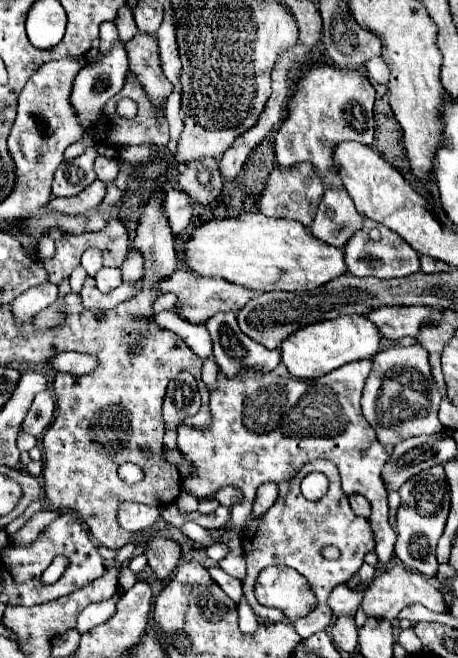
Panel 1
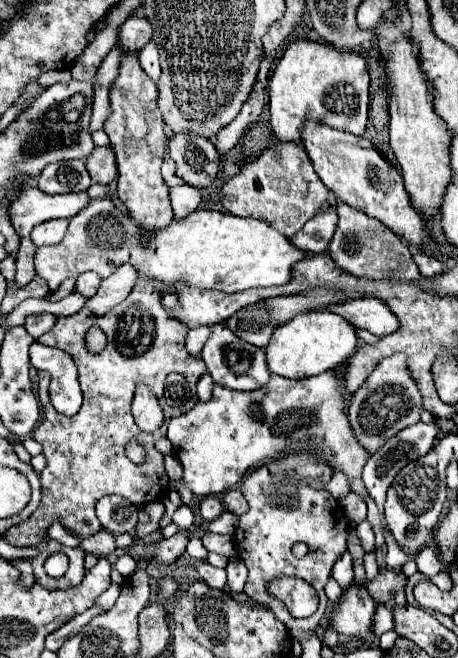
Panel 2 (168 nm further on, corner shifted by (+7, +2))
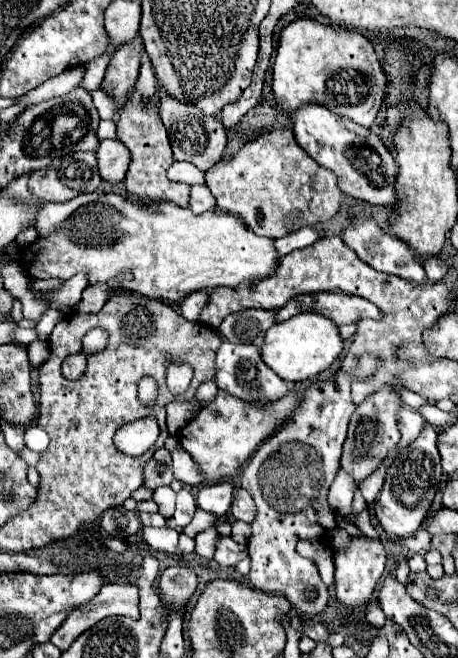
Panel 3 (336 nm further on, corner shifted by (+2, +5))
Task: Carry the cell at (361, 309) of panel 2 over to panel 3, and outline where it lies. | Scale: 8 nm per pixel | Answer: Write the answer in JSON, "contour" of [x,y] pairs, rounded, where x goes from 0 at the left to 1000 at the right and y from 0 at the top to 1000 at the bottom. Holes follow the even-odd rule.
{"contour":[[[694,442],[694,445],[664,445],[655,451],[633,454],[616,470],[603,473],[603,488],[616,491],[655,476],[699,476],[725,485],[734,494],[777,491],[782,485],[799,485],[799,482],[808,485],[834,482],[825,467],[817,467],[808,457],[790,451],[734,445],[734,442]]]}

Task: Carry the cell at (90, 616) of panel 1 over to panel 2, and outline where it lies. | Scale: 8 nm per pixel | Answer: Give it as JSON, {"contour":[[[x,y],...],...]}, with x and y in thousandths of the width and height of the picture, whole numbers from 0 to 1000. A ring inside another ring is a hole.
{"contour":[[[242,888],[242,891],[238,891],[238,897],[234,897],[234,900],[225,900],[225,903],[221,903],[221,906],[207,912],[207,921],[225,924],[229,930],[234,930],[234,927],[242,927],[242,924],[251,921],[255,906],[260,906],[260,894],[264,894],[264,891]]]}

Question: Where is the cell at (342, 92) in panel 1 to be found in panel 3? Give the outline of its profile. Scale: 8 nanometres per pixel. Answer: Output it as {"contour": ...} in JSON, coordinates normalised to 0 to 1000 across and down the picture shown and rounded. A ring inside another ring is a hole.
{"contour":[[[646,29],[611,50],[598,93],[598,147],[607,163],[642,169],[659,157],[699,157],[808,193],[843,147],[843,114],[812,65],[777,44]]]}

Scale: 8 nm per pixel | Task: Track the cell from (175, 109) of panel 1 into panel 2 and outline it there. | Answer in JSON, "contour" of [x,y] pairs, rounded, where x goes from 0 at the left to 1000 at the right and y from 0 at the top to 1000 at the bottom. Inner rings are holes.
{"contour":[[[360,237],[360,242],[356,243],[356,272],[367,283],[404,280],[400,274],[391,274],[391,271],[382,267],[382,246],[378,246],[369,237]]]}

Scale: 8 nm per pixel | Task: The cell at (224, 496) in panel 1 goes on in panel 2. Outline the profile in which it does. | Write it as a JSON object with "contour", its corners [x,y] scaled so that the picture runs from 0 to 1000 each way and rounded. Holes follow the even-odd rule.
{"contour":[[[504,742],[496,745],[496,751],[487,754],[487,766],[500,778],[509,781],[535,781],[539,778],[539,763],[535,763],[535,754],[517,745],[517,742]]]}

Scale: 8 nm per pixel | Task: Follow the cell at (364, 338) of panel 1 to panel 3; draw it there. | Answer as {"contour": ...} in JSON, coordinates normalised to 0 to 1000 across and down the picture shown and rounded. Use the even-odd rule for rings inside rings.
{"contour":[[[664,476],[646,479],[620,491],[603,491],[581,503],[576,524],[568,527],[572,549],[603,564],[620,579],[651,582],[668,576],[686,576],[694,567],[716,561],[725,549],[742,540],[751,521],[738,506],[738,494],[729,494],[721,485],[690,479],[690,476]]]}

